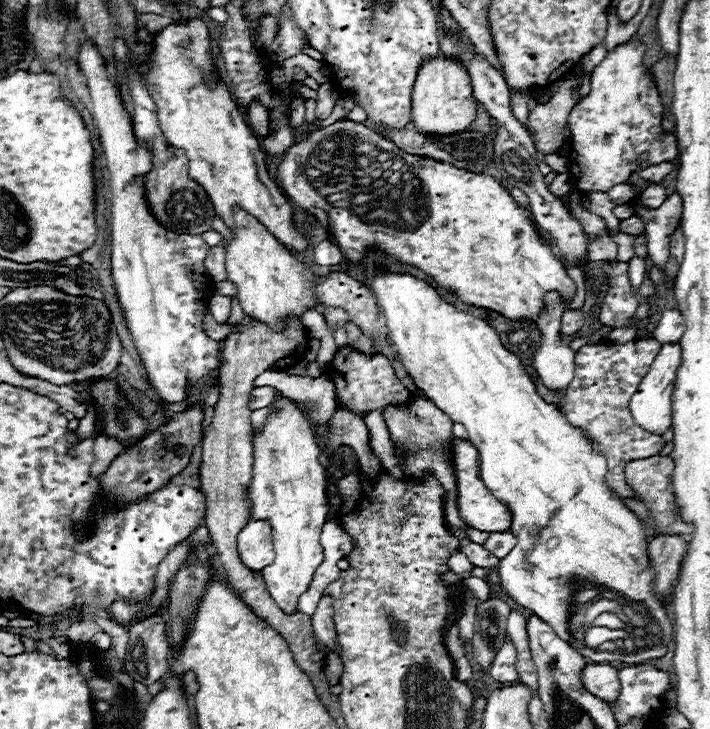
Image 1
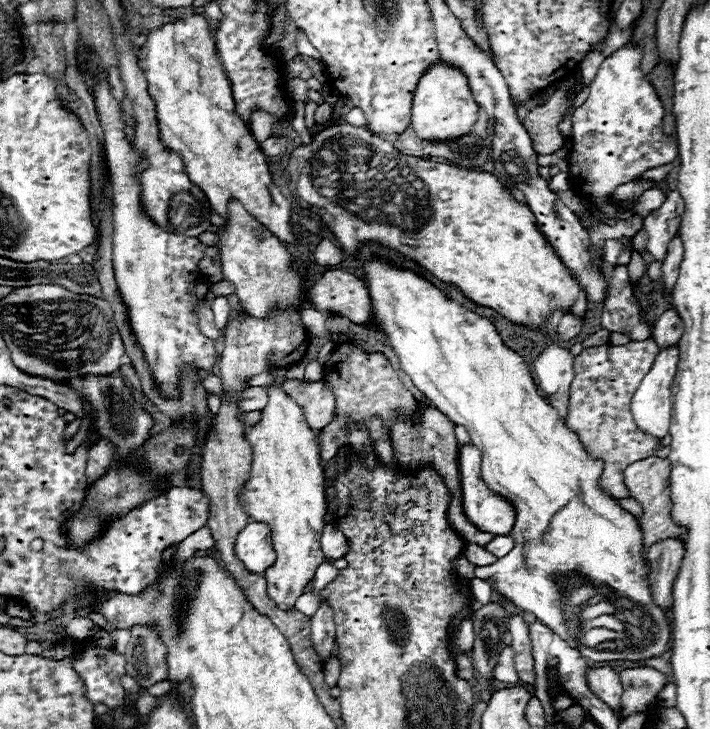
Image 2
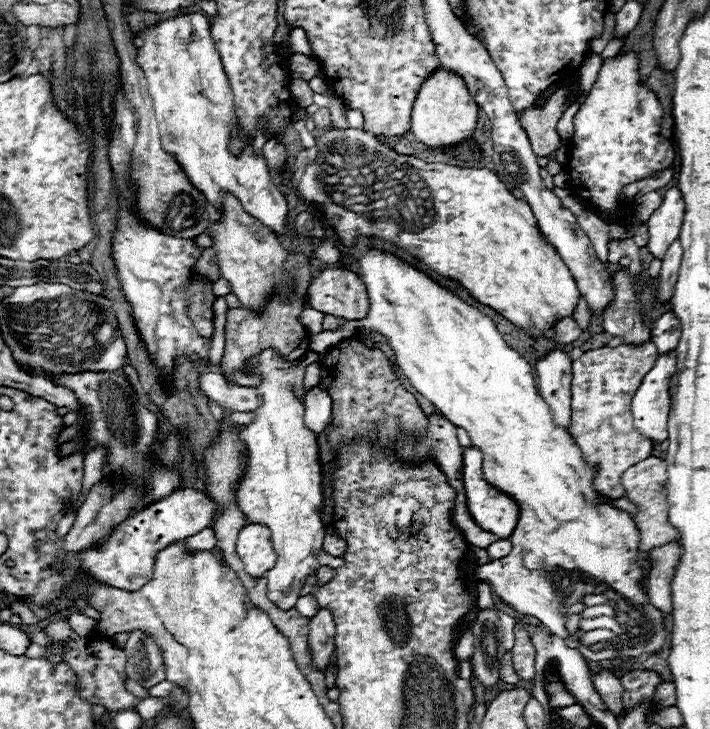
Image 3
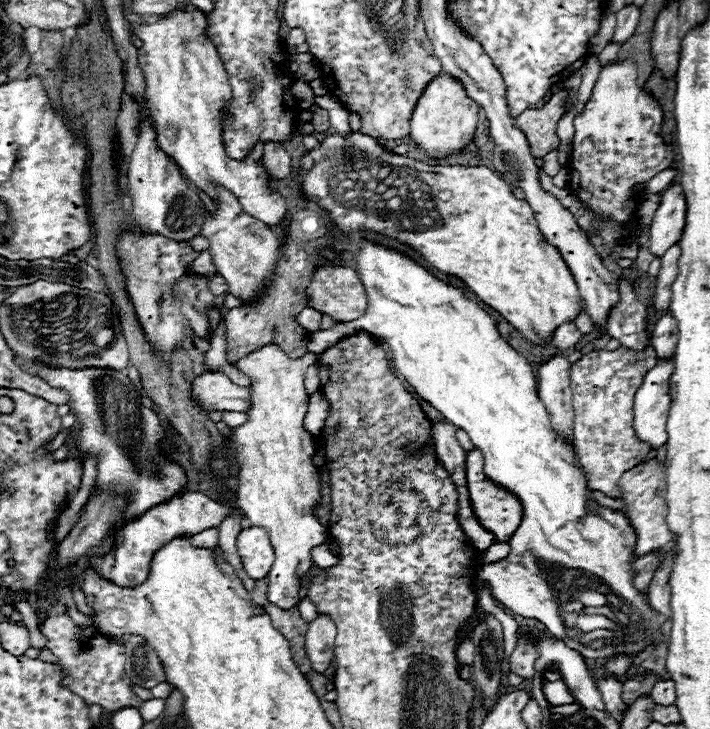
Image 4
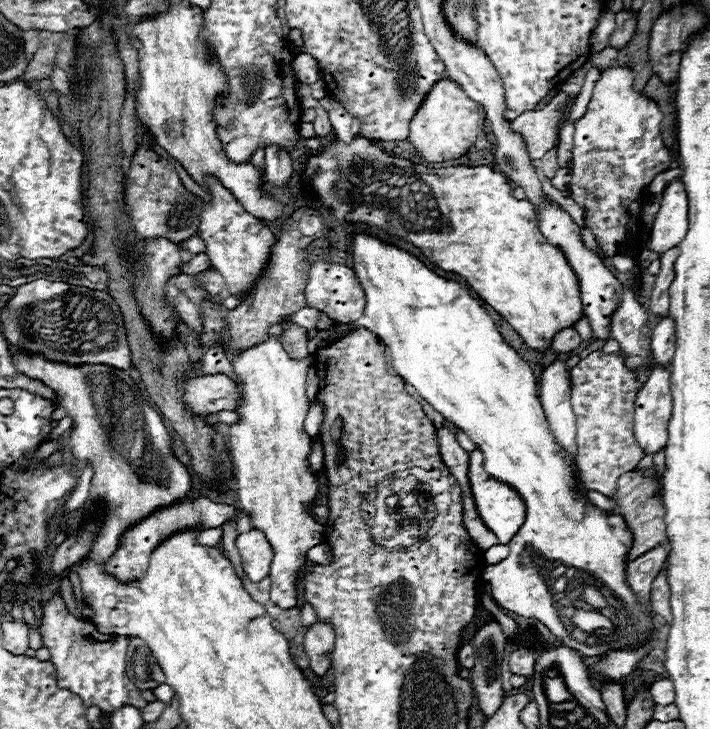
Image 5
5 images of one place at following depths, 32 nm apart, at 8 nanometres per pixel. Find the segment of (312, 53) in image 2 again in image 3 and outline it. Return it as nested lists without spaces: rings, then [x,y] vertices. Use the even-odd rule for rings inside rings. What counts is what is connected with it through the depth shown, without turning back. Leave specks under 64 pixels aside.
[[[301,28],[292,29],[289,36],[289,43],[294,53],[306,54],[317,58],[316,53],[312,50],[312,47],[306,38],[304,30]]]

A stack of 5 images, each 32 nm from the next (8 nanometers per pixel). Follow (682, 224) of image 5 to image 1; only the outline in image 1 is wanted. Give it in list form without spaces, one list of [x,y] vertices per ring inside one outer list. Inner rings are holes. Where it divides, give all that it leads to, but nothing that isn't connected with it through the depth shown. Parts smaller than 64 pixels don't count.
[[[672,192],[660,208],[640,210],[636,214],[644,218],[646,224],[650,260],[662,270],[670,256],[670,238],[676,232],[678,222],[682,218],[682,198],[678,196],[678,192]]]

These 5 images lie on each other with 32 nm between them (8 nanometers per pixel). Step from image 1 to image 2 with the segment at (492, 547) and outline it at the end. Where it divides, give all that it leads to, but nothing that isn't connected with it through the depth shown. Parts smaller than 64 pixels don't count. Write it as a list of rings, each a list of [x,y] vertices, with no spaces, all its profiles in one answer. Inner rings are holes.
[[[496,536],[496,538],[486,546],[486,550],[488,550],[490,554],[494,554],[496,558],[504,558],[512,548],[514,548],[512,536]]]

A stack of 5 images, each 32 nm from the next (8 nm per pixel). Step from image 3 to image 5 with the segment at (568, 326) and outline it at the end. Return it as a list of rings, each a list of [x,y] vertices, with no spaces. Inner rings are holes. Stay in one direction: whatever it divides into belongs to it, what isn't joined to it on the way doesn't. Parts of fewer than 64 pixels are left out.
[[[566,328],[566,330],[558,332],[558,336],[552,342],[552,348],[558,354],[570,354],[570,352],[574,352],[580,346],[580,342],[582,340],[580,340],[578,332],[574,328]]]

